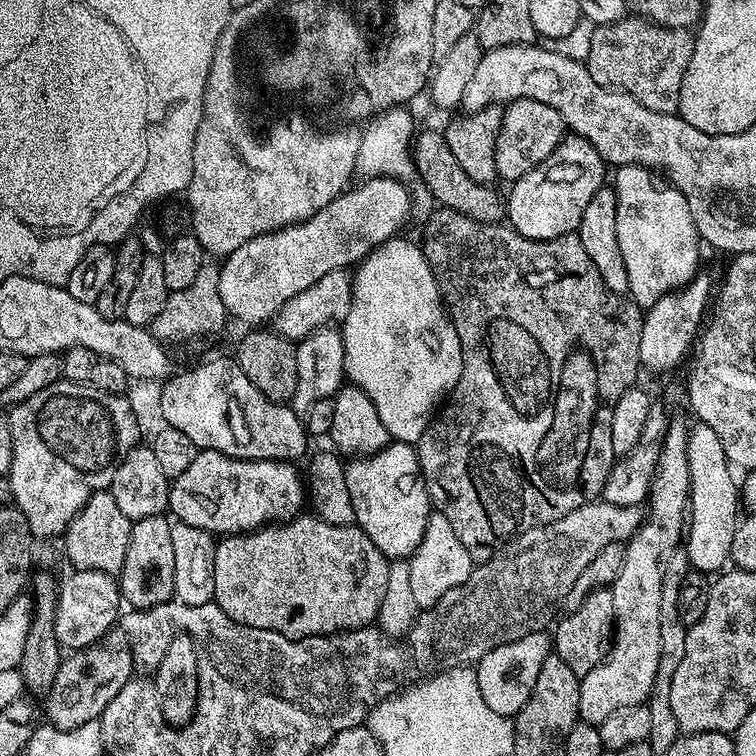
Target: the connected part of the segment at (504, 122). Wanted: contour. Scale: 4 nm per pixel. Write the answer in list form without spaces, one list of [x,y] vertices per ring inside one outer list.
[[[516,100],[505,107],[500,116],[498,142],[494,150],[494,166],[501,181],[521,180],[532,170],[552,159],[554,150],[566,135],[566,126],[560,115],[550,106],[536,100]]]

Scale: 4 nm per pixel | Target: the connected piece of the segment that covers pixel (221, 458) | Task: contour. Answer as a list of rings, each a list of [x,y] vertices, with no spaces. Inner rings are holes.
[[[197,451],[194,462],[182,470],[171,481],[168,489],[168,512],[179,523],[196,526],[213,534],[243,534],[255,532],[257,528],[271,526],[277,522],[287,522],[301,515],[300,508],[306,504],[306,484],[296,473],[297,465],[280,460],[235,460],[220,452]]]

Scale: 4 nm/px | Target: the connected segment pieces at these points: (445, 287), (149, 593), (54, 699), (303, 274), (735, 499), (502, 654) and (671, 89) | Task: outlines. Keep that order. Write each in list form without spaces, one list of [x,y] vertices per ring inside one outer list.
[[[445,207],[436,211],[440,212],[434,213],[424,228],[422,251],[436,279],[448,319],[451,320],[460,339],[462,374],[458,378],[456,389],[439,409],[438,415],[414,447],[416,461],[420,463],[420,473],[433,509],[441,512],[449,520],[450,526],[454,526],[458,542],[466,546],[473,561],[483,562],[491,560],[497,550],[505,547],[504,540],[511,541],[531,528],[554,522],[578,510],[584,504],[595,501],[603,493],[606,478],[618,459],[614,454],[614,442],[610,442],[610,418],[614,418],[614,406],[618,400],[626,394],[626,390],[634,387],[637,383],[636,375],[642,372],[640,351],[644,312],[640,305],[633,304],[631,299],[621,298],[617,293],[608,291],[594,262],[590,262],[590,254],[582,250],[579,235],[559,236],[557,240],[532,242],[527,246],[521,246],[519,243],[511,244],[499,232],[496,224],[483,224]]]
[[[167,515],[142,518],[133,523],[130,542],[126,546],[126,558],[118,574],[120,594],[125,605],[133,609],[158,606],[173,599],[172,595],[172,551],[170,530],[172,524]]]
[[[93,646],[91,648],[82,648],[71,653],[69,658],[61,659],[58,678],[54,678],[54,686],[50,686],[48,695],[43,701],[44,712],[48,715],[47,723],[58,731],[70,731],[75,727],[83,726],[91,720],[99,720],[107,704],[112,702],[114,696],[129,680],[133,679],[134,667],[132,656],[124,646],[119,648],[100,648],[104,646]]]
[[[373,176],[363,181],[365,184],[357,183],[355,186],[349,187],[347,190],[340,193],[338,198],[334,198],[334,202],[330,202],[326,206],[322,206],[322,210],[318,210],[318,214],[314,214],[310,219],[303,220],[300,224],[292,224],[289,228],[282,228],[278,232],[267,232],[258,238],[250,238],[250,242],[242,242],[242,246],[238,246],[238,250],[234,250],[229,256],[223,257],[220,264],[220,277],[218,278],[218,294],[222,298],[222,306],[225,313],[229,317],[232,316],[236,320],[241,320],[242,323],[248,324],[244,326],[260,326],[263,320],[271,321],[280,313],[282,306],[286,302],[290,302],[290,298],[294,298],[298,294],[302,294],[304,290],[310,286],[314,286],[314,282],[318,282],[318,278],[323,278],[325,274],[330,274],[339,268],[348,268],[360,263],[364,257],[369,256],[373,250],[380,244],[385,244],[386,241],[393,239],[397,235],[396,232],[408,220],[408,215],[412,212],[412,200],[408,197],[408,192],[403,188],[399,179],[391,176]]]
[[[699,422],[691,425],[686,458],[690,470],[690,515],[686,520],[688,562],[697,572],[716,574],[729,563],[732,554],[738,523],[736,504],[738,508],[742,500],[738,480],[732,477],[733,469],[722,450],[722,442],[718,442],[718,434],[710,426]]]
[[[547,631],[531,632],[526,638],[518,638],[490,650],[490,654],[483,656],[474,668],[478,690],[482,690],[482,699],[486,701],[486,706],[490,706],[494,714],[515,718],[522,706],[526,706],[534,690],[534,682],[538,682],[538,670],[542,670],[542,662],[549,654],[550,636]]]
[[[625,18],[615,25],[611,32],[612,37],[609,40],[593,39],[586,52],[586,67],[595,84],[601,89],[620,88],[616,90],[634,97],[639,104],[652,112],[675,113],[680,107],[682,78],[686,74],[686,66],[690,66],[693,33],[688,30],[665,28],[644,18]]]

